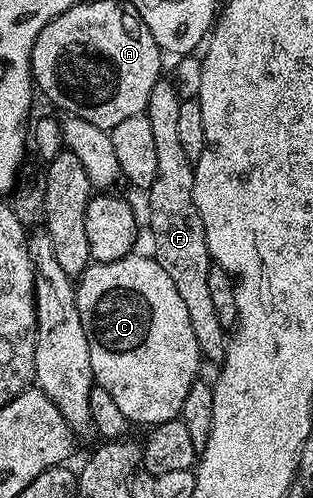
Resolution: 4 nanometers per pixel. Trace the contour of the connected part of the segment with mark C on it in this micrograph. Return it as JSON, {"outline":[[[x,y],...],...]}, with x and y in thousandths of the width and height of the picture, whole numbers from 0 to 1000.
{"outline":[[[419,512],[358,528],[291,528],[246,558],[243,608],[256,649],[268,649],[268,673],[281,673],[281,713],[294,721],[307,771],[358,793],[406,847],[489,857],[572,843],[588,801],[601,801],[613,769],[636,763],[633,739],[652,733],[652,719],[613,665],[613,641],[601,641],[588,618],[588,600],[575,600],[550,558],[489,514],[441,514]]]}

